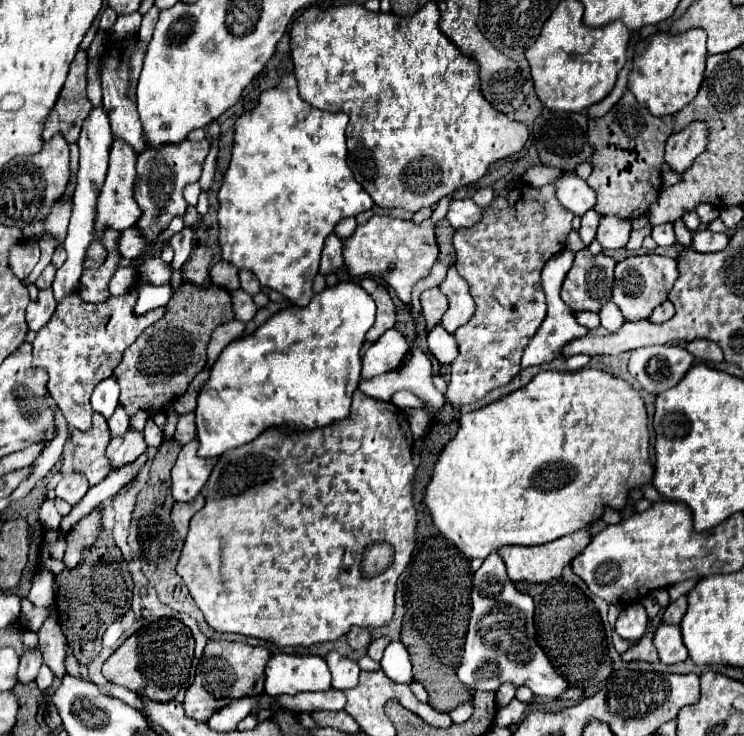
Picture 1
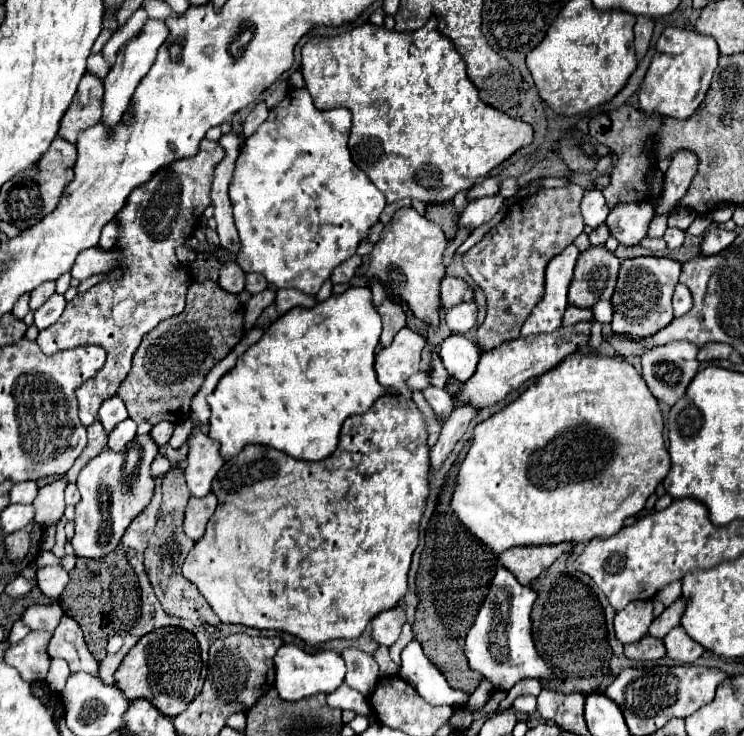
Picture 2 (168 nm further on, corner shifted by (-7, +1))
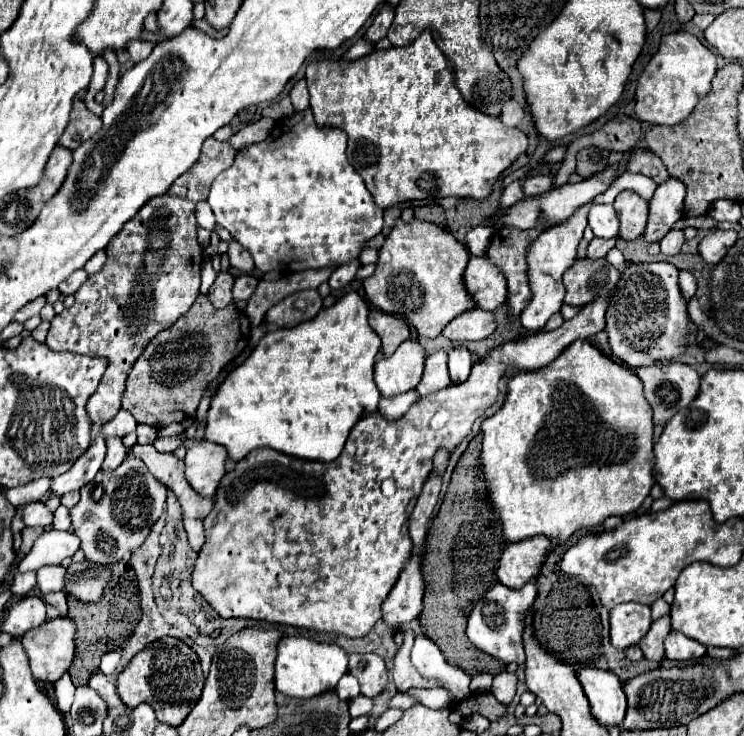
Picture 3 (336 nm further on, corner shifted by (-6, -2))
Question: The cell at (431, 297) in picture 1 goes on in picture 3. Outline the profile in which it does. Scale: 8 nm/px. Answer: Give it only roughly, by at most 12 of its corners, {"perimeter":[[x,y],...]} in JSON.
{"perimeter":[[471,257],[463,285],[485,311],[505,303],[501,271]]}

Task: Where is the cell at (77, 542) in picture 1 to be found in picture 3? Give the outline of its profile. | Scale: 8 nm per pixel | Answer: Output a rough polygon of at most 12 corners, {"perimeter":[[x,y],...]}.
{"perimeter":[[127,455],[71,509],[85,559],[129,557],[167,487]]}

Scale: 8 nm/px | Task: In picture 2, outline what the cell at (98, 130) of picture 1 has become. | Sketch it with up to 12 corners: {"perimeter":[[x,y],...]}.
{"perimeter":[[148,18],[104,78],[102,122],[114,128],[168,38]]}

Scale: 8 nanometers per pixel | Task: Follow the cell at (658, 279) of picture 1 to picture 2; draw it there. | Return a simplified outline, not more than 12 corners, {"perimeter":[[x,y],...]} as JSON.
{"perimeter":[[624,260],[612,332],[642,340],[674,320],[682,266]]}

